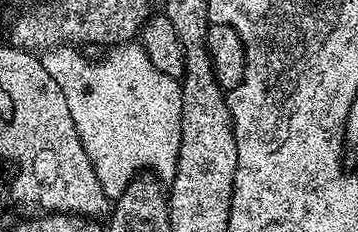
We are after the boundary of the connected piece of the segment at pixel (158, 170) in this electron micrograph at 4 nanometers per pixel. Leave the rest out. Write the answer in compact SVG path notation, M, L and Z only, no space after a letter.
M138 43L111 46L101 61L84 61L80 53L76 47L57 47L47 50L42 60L66 95L82 147L90 155L104 192L109 198L119 197L141 171L151 171L161 182L172 182L182 135L181 82L162 75Z

